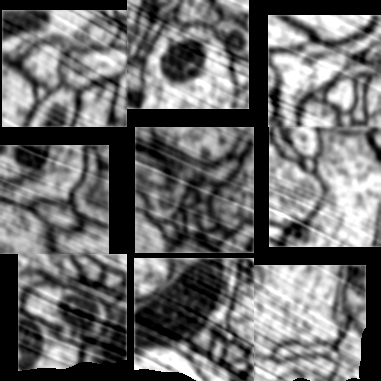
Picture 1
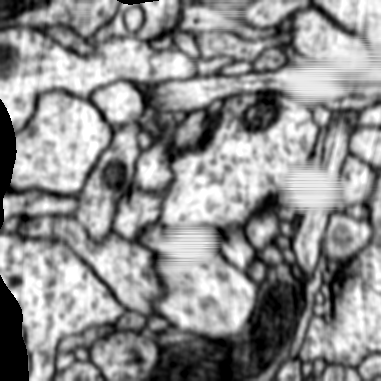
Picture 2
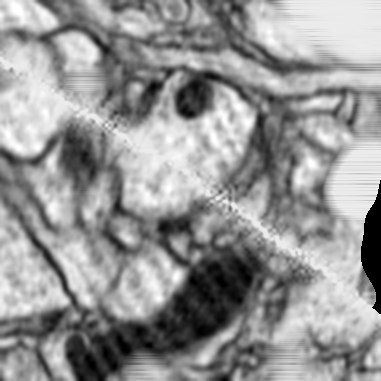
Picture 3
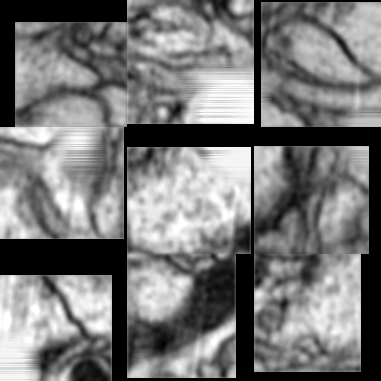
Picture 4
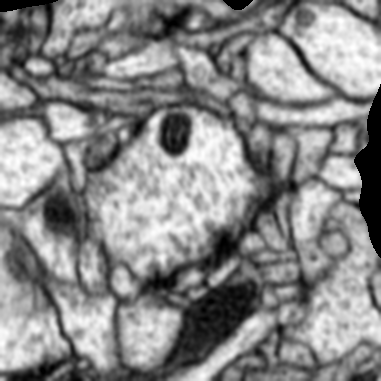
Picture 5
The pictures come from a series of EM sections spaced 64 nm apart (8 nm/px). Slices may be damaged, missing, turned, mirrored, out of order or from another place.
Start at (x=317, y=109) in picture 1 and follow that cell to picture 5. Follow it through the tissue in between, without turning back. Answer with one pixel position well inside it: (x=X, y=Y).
(x=345, y=173)

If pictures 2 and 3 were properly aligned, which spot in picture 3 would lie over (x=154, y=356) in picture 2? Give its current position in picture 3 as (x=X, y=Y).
(x=86, y=349)

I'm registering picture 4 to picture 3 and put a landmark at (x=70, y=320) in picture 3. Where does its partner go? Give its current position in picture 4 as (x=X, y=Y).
(x=78, y=347)

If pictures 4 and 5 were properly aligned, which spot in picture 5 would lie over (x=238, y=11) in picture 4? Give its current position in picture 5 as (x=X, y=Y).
(x=195, y=26)

